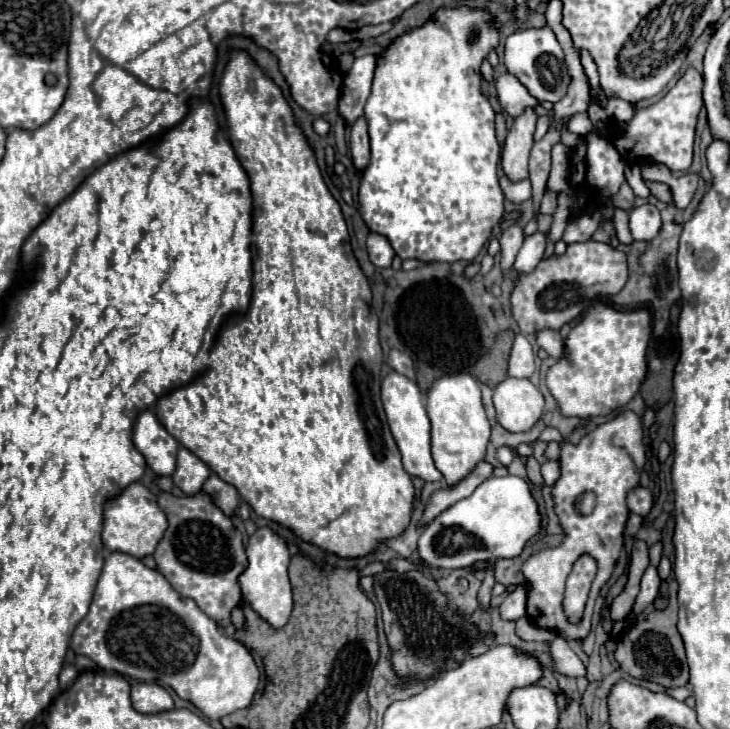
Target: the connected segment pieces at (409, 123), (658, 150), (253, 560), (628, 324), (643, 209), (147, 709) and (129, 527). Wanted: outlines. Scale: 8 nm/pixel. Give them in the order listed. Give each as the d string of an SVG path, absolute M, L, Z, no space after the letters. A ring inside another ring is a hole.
M467 7L461 9L439 9L431 21L427 21L423 27L411 31L409 35L403 35L393 41L393 45L381 55L381 63L377 63L373 89L365 105L365 117L369 123L369 141L371 141L371 159L369 165L361 171L361 185L359 185L359 213L369 227L369 231L385 235L395 253L401 259L421 259L421 261L473 261L479 251L485 247L485 243L491 239L493 227L501 221L505 209L503 209L503 191L499 187L497 177L497 163L501 157L499 143L495 139L495 111L487 97L481 93L481 61L489 55L491 49L495 49L499 43L499 27L491 21L491 17L485 11L471 11Z
M689 67L663 99L659 99L657 103L653 103L645 109L639 109L637 105L633 105L633 117L631 117L629 125L625 127L625 131L619 133L613 127L609 129L611 143L615 145L619 155L631 163L633 161L663 163L671 171L687 171L691 167L691 159L693 159L695 123L697 123L699 109L703 107L701 89L703 89L701 75L693 67Z
M259 527L247 543L247 557L249 565L239 577L239 585L243 589L243 599L251 603L251 607L267 619L273 627L283 627L291 615L293 601L291 601L291 583L289 583L289 547L283 537L279 537L269 527Z
M595 299L565 339L567 357L549 367L545 383L563 417L599 417L627 405L647 375L647 343L652 315L648 309L623 311Z
M641 205L629 213L629 229L635 241L651 241L661 229L661 215L655 205Z
M133 683L131 701L139 713L161 713L173 709L171 695L157 683Z
M131 483L117 497L105 501L103 507L103 531L101 541L109 551L121 551L133 557L153 555L167 527L167 517L157 505L157 497L141 483Z

